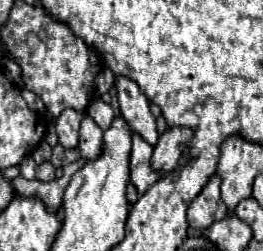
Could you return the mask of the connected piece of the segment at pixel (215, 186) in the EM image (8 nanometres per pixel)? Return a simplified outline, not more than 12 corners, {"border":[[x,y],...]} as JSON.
{"border":[[211,175],[189,203],[191,229],[205,231],[229,215],[219,195],[221,177]]}

